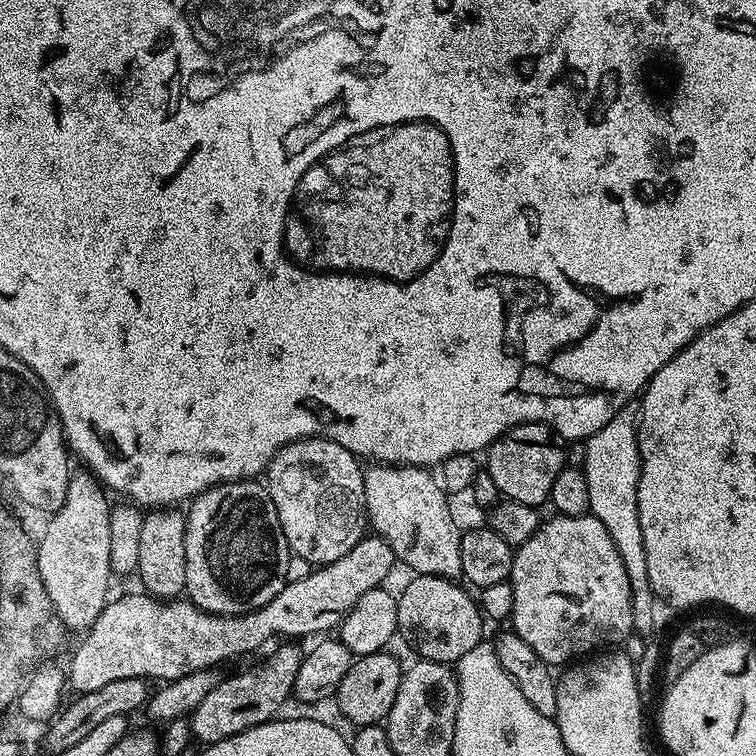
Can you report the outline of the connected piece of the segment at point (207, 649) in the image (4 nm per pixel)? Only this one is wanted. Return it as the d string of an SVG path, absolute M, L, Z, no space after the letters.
M377 534L365 535L342 558L338 558L333 564L313 567L312 572L305 576L289 579L282 591L266 606L262 606L253 612L247 612L241 616L215 616L209 612L203 612L196 604L184 598L175 600L157 600L156 597L147 594L140 596L120 596L109 599L104 605L102 614L83 633L80 645L72 656L72 661L66 665L66 680L73 688L73 693L81 694L92 690L99 690L101 686L108 685L118 678L138 678L149 682L167 682L177 680L186 674L194 674L198 670L212 670L226 660L232 660L235 656L244 656L247 652L256 652L271 636L276 638L300 638L296 636L316 636L328 634L331 630L339 629L353 607L355 607L362 594L368 590L374 590L385 583L384 579L392 572L392 564L397 559L387 542Z

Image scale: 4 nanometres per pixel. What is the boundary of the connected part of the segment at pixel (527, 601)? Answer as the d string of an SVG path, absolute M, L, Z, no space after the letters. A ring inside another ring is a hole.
M556 514L553 517L553 520L545 519L539 530L515 549L510 577L514 590L510 628L549 666L557 666L556 664L564 666L577 658L587 657L605 646L619 645L616 643L633 631L631 586L622 558L614 546L614 538L606 534L606 526L602 526L598 518L590 514L583 516Z

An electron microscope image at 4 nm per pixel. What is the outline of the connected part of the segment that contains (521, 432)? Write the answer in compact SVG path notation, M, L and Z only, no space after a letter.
M518 424L488 445L486 469L501 497L519 504L540 506L552 494L554 478L566 466L566 448L547 424Z

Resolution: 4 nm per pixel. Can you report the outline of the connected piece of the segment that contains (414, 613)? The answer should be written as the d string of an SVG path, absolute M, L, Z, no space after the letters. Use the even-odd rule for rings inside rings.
M413 575L411 579L396 597L399 635L404 635L405 642L417 652L419 659L455 665L462 654L474 650L485 639L486 620L477 597L455 579L423 575Z

